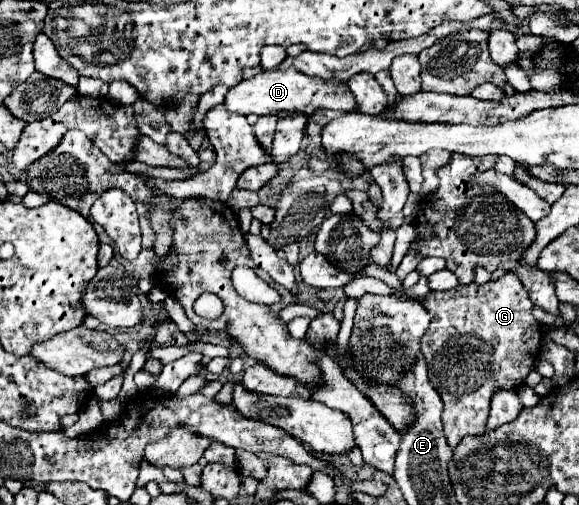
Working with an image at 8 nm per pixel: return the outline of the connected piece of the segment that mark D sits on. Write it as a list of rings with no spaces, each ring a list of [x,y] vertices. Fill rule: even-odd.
[[[286,68],[286,70],[270,70],[270,72],[260,72],[250,80],[242,80],[230,92],[226,94],[226,108],[230,112],[240,112],[240,114],[258,114],[258,116],[268,116],[274,114],[278,118],[284,116],[294,116],[294,114],[314,114],[318,108],[330,108],[330,110],[342,110],[342,112],[354,112],[356,102],[346,86],[346,82],[340,80],[324,80],[318,76],[306,76],[304,72],[296,68]]]

